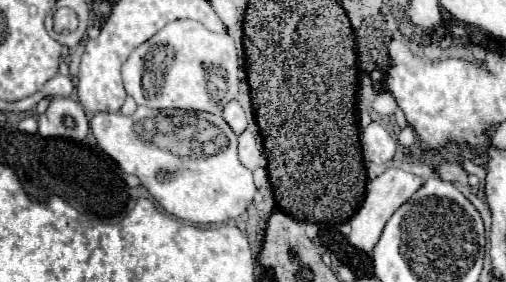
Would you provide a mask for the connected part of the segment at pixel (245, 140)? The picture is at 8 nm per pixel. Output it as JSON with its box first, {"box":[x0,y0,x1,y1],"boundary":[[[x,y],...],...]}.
{"box":[239,130,263,172],"boundary":[[[245,130],[245,132],[239,136],[239,160],[241,160],[241,164],[253,172],[253,170],[257,170],[259,166],[263,166],[263,164],[261,164],[261,154],[263,154],[263,152],[261,152],[259,142],[253,138],[251,132]]]}

